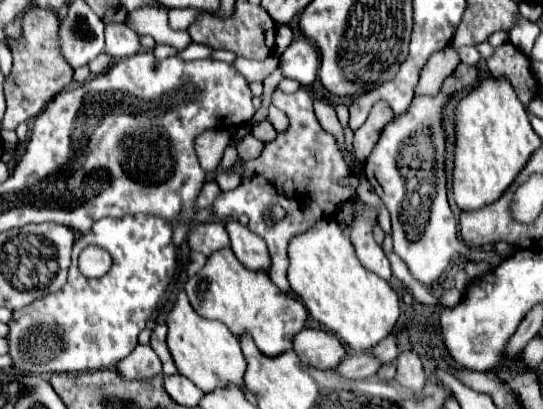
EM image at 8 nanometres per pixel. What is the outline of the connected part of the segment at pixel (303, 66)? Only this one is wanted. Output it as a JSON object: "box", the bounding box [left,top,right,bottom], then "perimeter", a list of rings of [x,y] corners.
{"box":[280,39,318,87],"perimeter":[[[306,39],[292,41],[286,51],[280,55],[280,69],[286,79],[298,81],[302,87],[308,87],[318,73],[318,51]]]}

